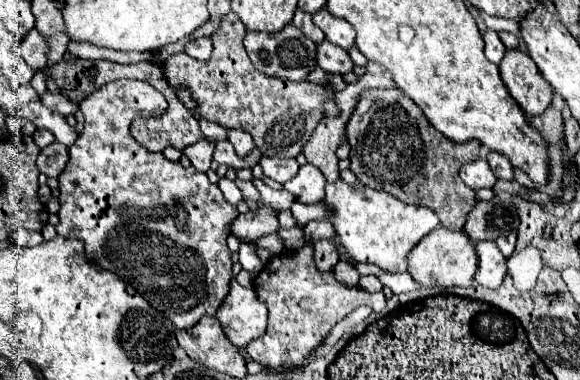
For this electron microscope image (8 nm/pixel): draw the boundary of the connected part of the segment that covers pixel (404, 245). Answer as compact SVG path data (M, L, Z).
M336 180L332 184L326 184L324 202L332 210L332 216L328 220L332 222L336 236L346 248L348 256L354 262L376 264L380 270L390 274L406 272L408 252L424 236L440 226L436 214L430 208L404 204L384 190L374 190L360 182L346 184L342 180Z

